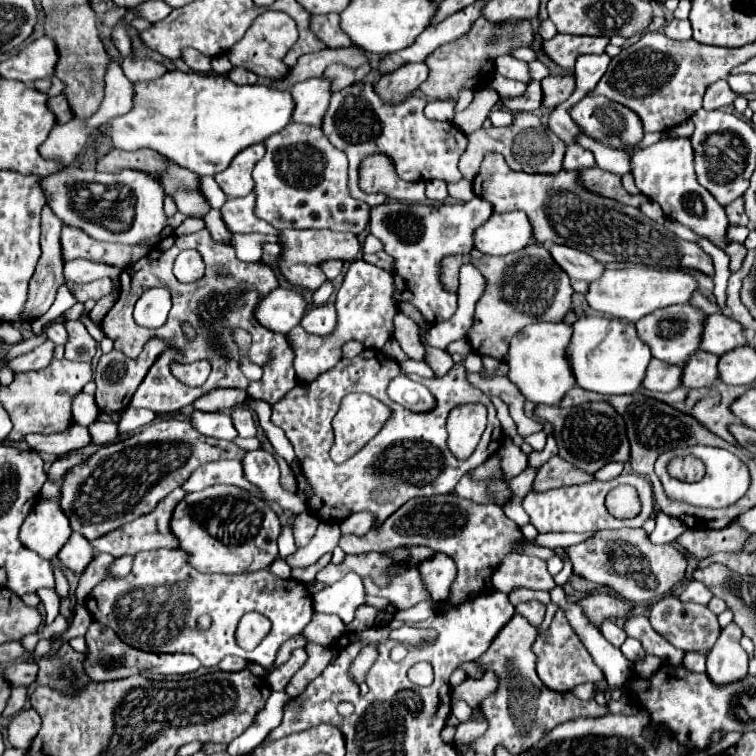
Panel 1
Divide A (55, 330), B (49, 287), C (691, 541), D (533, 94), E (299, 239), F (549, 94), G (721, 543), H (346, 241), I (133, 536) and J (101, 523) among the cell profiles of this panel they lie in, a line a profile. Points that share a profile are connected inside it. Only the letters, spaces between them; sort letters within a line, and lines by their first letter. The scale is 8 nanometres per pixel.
A
B
C G
D
E H
F
I
J

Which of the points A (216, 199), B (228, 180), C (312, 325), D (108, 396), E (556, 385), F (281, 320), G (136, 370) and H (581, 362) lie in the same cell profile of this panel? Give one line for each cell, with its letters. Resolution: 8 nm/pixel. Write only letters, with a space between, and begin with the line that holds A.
A
B
C
D G
E
F
H

